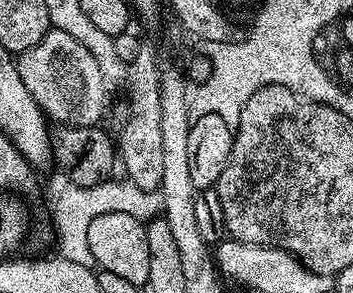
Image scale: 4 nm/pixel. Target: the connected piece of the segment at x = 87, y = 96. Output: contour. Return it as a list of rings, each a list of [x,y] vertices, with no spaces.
[[[48,29],[41,43],[18,54],[17,64],[25,87],[29,87],[29,95],[33,95],[52,122],[59,125],[99,125],[102,122],[107,109],[104,66],[84,45],[77,43],[73,35],[60,29]]]

